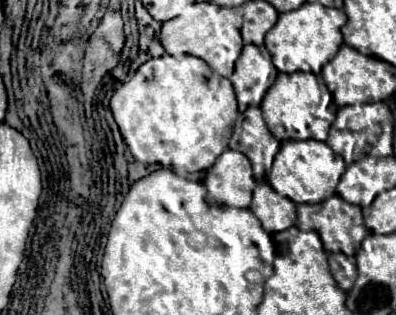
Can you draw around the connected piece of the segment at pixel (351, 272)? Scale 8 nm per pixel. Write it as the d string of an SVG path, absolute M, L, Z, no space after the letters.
M334 253L328 255L328 263L334 280L338 282L338 286L348 292L357 277L354 258L348 257L343 253Z

